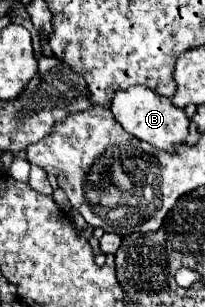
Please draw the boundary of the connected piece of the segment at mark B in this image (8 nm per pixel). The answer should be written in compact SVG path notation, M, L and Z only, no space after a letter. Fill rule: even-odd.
M132 86L128 90L120 90L114 94L112 104L110 104L110 112L122 124L122 128L126 132L130 132L132 136L136 136L138 140L144 140L160 150L172 152L174 146L184 142L188 136L188 116L184 114L182 108L176 108L170 102L172 102L170 98L160 96L160 94L152 92L150 88Z

